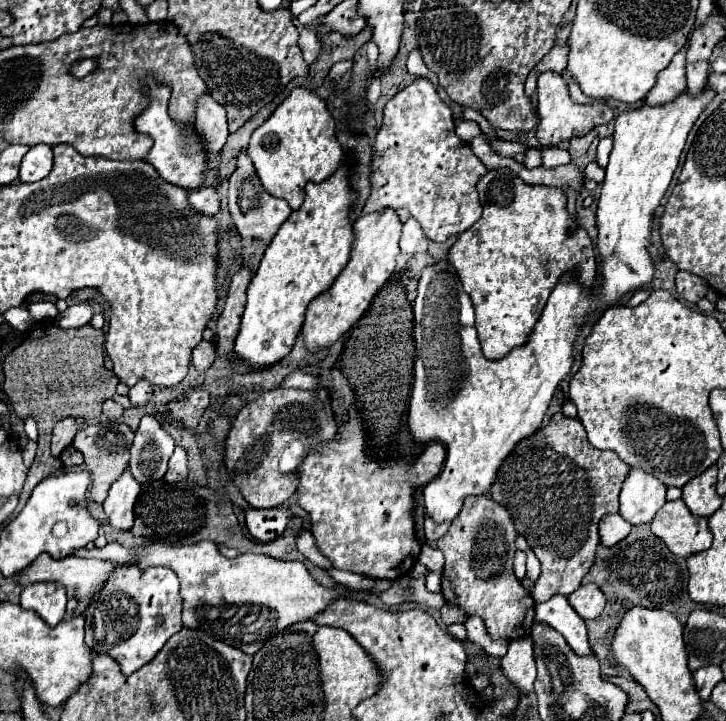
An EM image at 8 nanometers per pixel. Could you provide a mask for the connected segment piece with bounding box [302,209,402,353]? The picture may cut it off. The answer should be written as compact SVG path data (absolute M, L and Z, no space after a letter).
M392 209L368 213L354 221L354 243L352 243L348 265L338 275L334 285L322 297L316 297L306 311L302 337L304 337L304 345L310 353L326 349L326 347L334 345L342 335L346 335L350 331L350 327L370 307L370 303L372 303L374 295L380 291L380 287L394 275L396 257L400 253L400 249L398 249L400 229L402 229L402 223L400 223L396 211L392 211Z

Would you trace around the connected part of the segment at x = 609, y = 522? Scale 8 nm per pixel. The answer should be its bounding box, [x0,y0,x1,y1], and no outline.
[598,513,632,547]

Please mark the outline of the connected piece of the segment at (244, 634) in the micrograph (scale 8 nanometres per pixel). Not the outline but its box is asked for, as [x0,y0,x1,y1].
[138,541,352,655]

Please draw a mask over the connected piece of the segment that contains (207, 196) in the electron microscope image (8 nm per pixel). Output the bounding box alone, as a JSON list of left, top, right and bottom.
[188,187,220,215]

